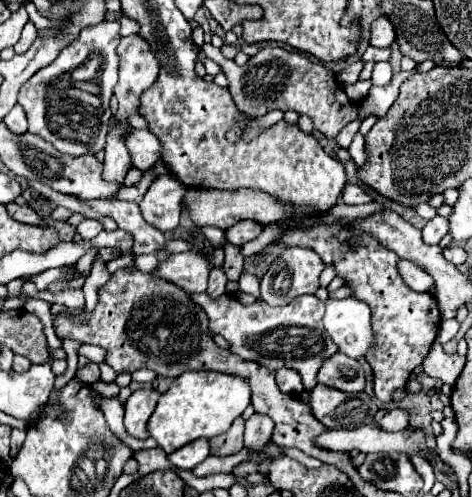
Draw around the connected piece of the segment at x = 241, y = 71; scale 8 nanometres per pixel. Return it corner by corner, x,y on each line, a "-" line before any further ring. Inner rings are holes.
203,44
201,50
203,50
203,54
205,54
207,58
215,60
215,62
223,68
223,74
225,74
227,80
229,80
231,98
233,98
233,102
235,102
235,106
237,106
237,110
239,110
241,114
245,114
245,116
261,116
261,114
265,114
265,112
269,112
269,110
273,110
273,108
283,110
283,112
285,112
285,110
295,110
295,112
299,112
299,114
307,114
307,116
313,120
315,130
319,130
325,138
337,138
337,134
341,132
341,128
347,126
347,124
353,122
353,120
365,120
367,116
377,116
377,118
379,118
379,116
385,116
387,110
391,108
391,104
397,100
399,84
401,84
403,80
409,78
409,72
393,74
393,78
391,78
391,82
389,82
387,86
371,86
369,94
367,94
363,100
351,102
351,100
347,98
345,90
341,88
341,84
337,82
333,70
329,70
329,68
323,66
323,64
313,64
313,62
309,62
305,56
299,56
299,54
295,54
295,52
287,52
285,48
279,48
279,46
263,48
263,50
259,50
253,58
249,58
249,62
247,62
245,66
237,66
233,60
227,60
227,58
221,54
221,50
215,48
213,44

